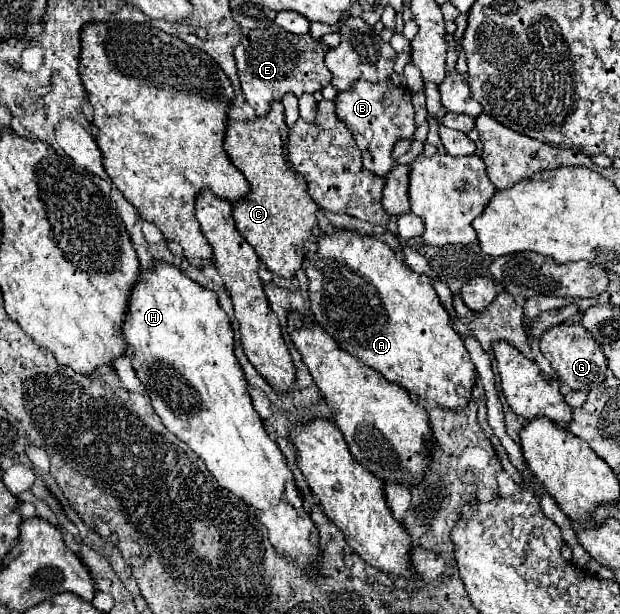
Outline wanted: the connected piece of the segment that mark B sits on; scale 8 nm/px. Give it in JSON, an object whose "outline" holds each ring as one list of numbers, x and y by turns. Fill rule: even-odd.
{"outline":[[357,80,357,84,353,84,347,92,337,94,335,110,337,110,339,120,343,120,347,124,347,128,351,128,351,132,357,140,357,146,363,152,363,168,367,168,369,172,373,172,381,178,385,178,393,166,411,164,411,160,415,160,423,152,423,144,413,138,415,112,413,112,413,104,411,104,411,94,405,86,395,86,391,80,379,82,379,84,371,84,367,80],[401,138,409,138,411,148,401,158,395,160,395,158,391,158,391,154,393,154,395,144]]}

